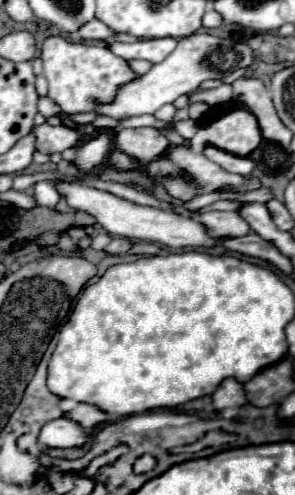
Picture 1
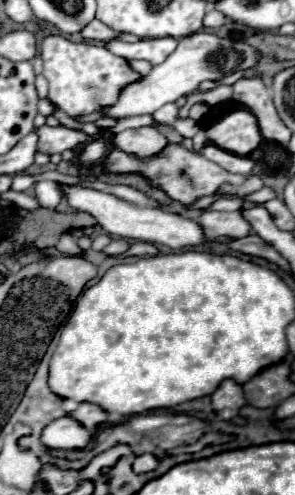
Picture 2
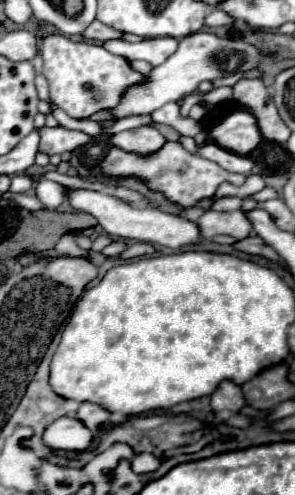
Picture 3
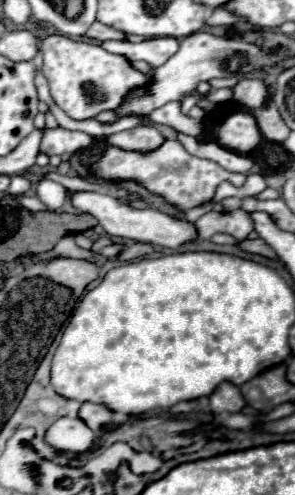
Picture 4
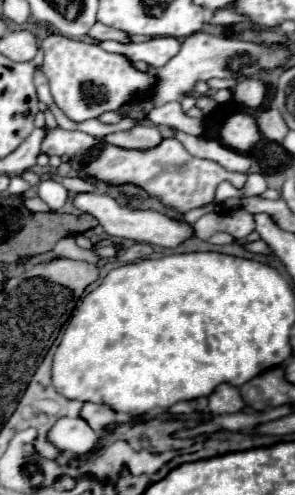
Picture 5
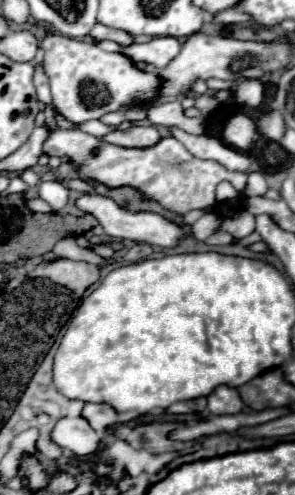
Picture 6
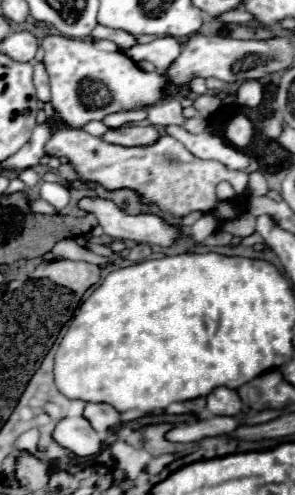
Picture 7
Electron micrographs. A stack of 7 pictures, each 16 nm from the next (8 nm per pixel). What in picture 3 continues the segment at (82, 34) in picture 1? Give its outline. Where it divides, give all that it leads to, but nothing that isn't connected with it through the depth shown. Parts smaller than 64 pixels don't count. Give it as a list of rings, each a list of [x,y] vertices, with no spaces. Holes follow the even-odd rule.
[[[94,20],[84,32],[82,32],[82,36],[84,38],[88,38],[88,40],[100,40],[100,42],[106,42],[106,40],[114,40],[114,38],[120,38],[122,34],[120,32],[116,32],[114,28],[110,28],[110,26],[106,26],[106,24],[102,24],[100,20]]]

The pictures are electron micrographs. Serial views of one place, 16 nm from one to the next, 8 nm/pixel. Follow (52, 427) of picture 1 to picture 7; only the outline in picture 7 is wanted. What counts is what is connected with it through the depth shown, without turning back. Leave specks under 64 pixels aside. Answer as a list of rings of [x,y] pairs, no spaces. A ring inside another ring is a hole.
[[[72,416],[72,418],[62,418],[54,432],[52,438],[72,454],[80,458],[90,458],[100,454],[102,450],[102,438],[100,434],[84,420],[84,416]]]

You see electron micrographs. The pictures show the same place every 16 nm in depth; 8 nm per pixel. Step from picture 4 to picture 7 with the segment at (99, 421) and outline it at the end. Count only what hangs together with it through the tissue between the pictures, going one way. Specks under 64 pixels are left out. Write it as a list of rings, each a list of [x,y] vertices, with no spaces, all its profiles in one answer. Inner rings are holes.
[[[86,404],[84,418],[102,436],[106,436],[110,430],[120,426],[120,414],[108,404]]]

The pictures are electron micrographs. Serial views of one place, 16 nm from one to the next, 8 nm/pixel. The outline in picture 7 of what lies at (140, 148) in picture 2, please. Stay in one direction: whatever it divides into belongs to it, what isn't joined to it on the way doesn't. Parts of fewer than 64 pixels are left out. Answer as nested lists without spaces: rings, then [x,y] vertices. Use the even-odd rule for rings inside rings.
[[[128,126],[110,130],[102,136],[104,142],[118,144],[118,146],[150,146],[160,138],[158,130],[154,126]]]

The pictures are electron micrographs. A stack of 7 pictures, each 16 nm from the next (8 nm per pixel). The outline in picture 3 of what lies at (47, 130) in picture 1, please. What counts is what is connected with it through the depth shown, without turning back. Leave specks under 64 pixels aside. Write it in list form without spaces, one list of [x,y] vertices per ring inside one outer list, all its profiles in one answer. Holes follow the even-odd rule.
[[[42,126],[42,128],[38,128],[38,132],[40,132],[38,150],[48,154],[48,156],[64,154],[64,152],[74,152],[76,148],[84,148],[84,144],[92,142],[92,138],[88,134],[66,130],[62,126],[56,126],[56,128]]]

